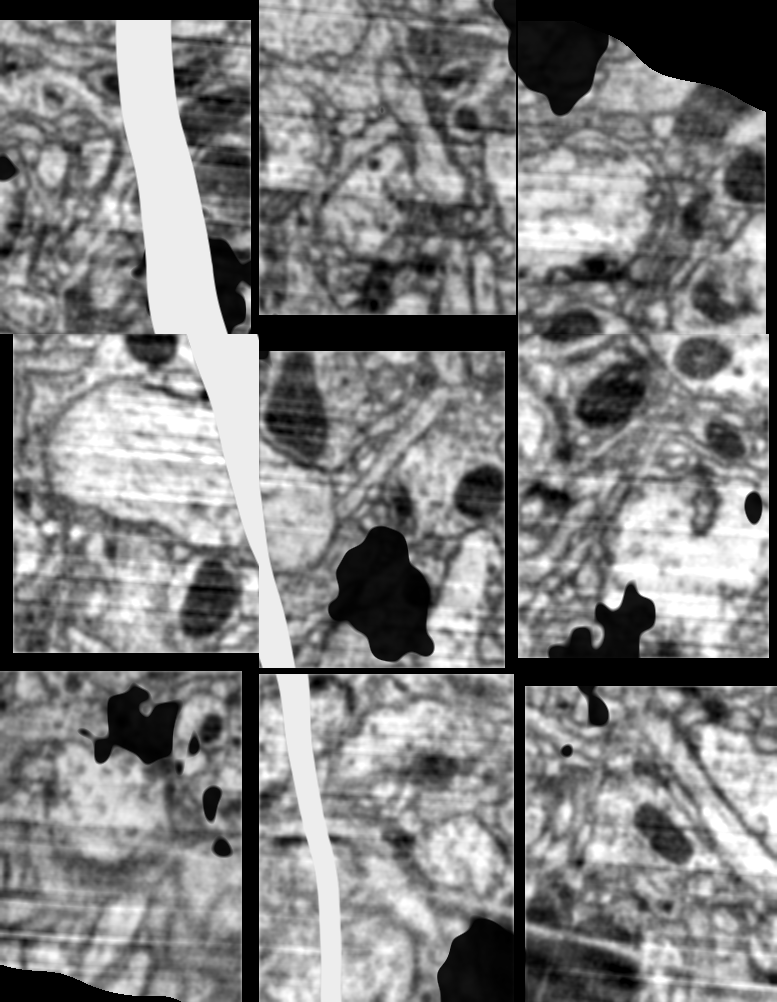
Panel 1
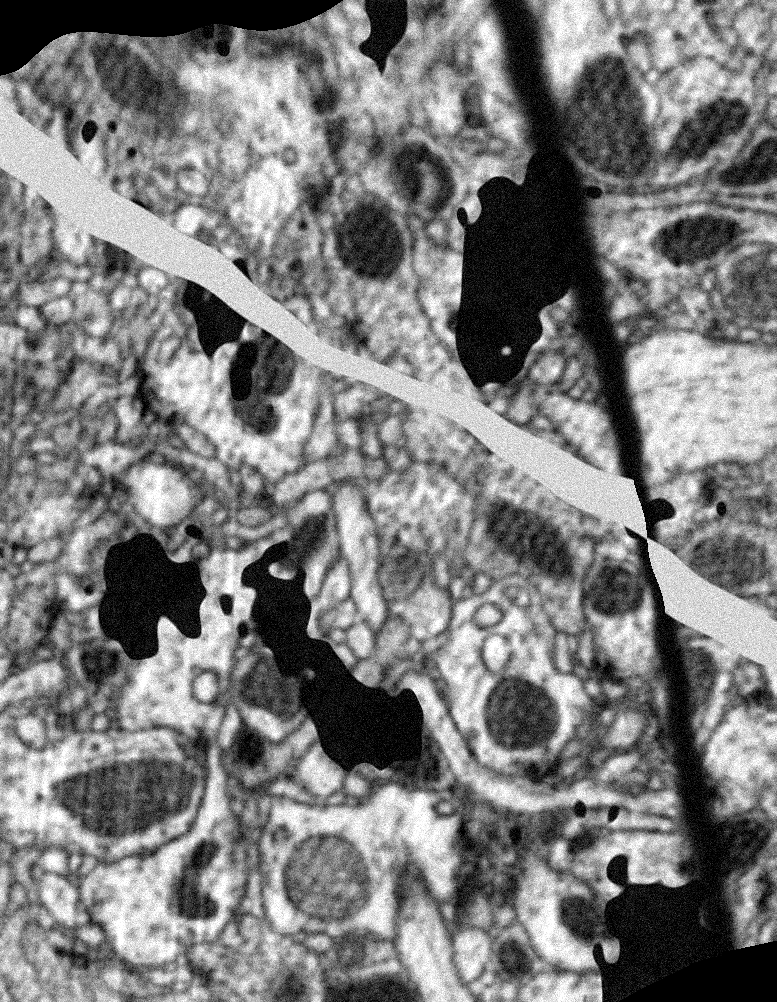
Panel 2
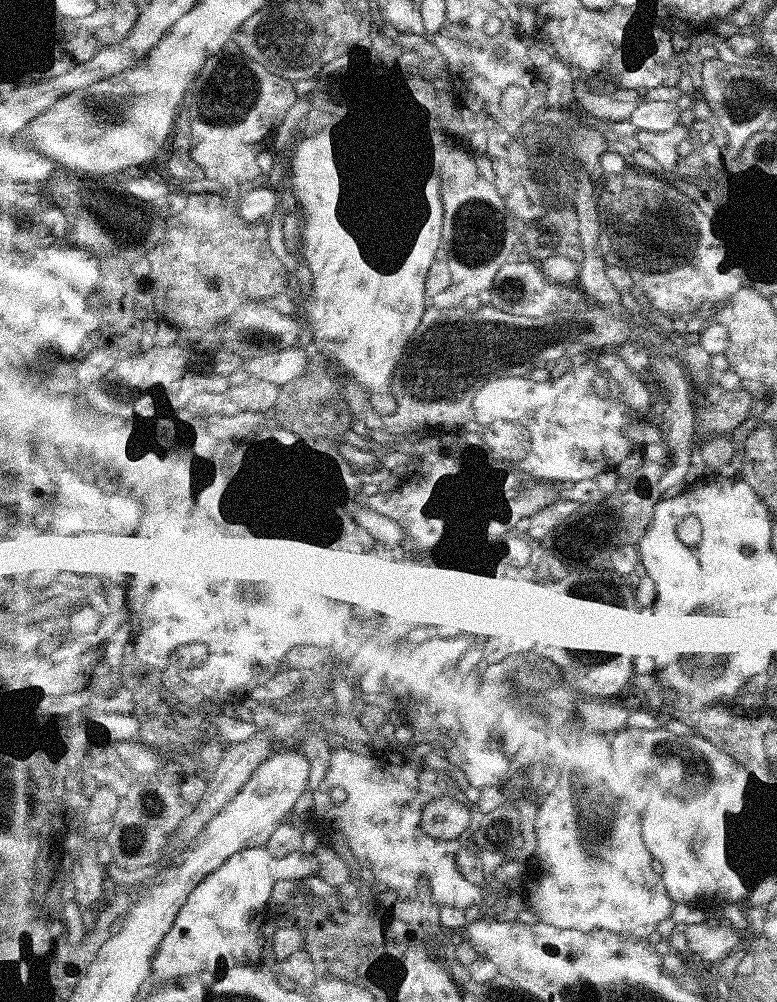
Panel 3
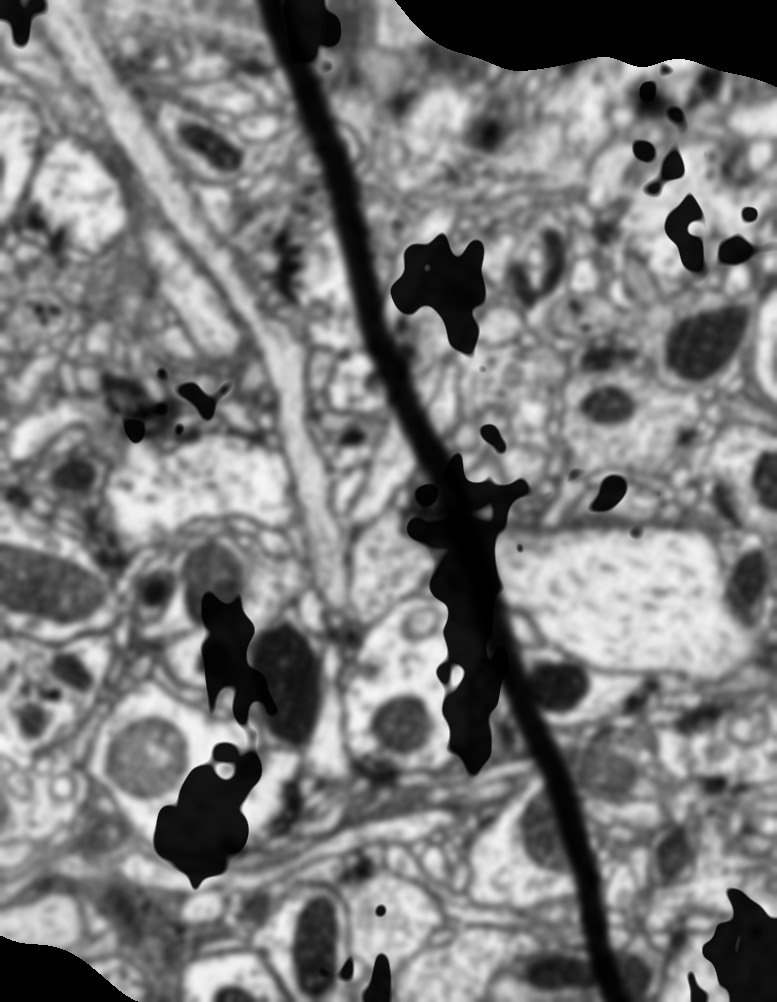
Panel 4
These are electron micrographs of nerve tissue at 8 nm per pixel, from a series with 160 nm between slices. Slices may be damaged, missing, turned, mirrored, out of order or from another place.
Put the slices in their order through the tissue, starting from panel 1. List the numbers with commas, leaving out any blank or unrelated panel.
1, 3, 4, 2

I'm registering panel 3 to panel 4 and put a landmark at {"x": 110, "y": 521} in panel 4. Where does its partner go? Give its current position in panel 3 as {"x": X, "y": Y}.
{"x": 515, "y": 794}

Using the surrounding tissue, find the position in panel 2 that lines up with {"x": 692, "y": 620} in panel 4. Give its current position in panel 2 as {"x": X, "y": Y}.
{"x": 705, "y": 395}

